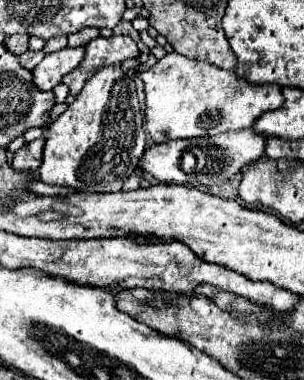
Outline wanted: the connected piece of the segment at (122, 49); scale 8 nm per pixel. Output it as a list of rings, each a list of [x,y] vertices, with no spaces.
[[[97,37],[85,45],[85,57],[81,65],[63,77],[63,83],[69,87],[71,95],[77,95],[85,81],[93,77],[101,67],[117,63],[117,61],[127,61],[127,59],[137,59],[139,49],[137,43],[131,37]]]

